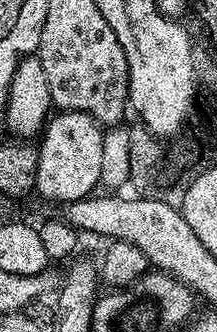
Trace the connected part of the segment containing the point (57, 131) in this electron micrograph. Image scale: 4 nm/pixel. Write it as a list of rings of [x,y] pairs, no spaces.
[[[56,112],[48,120],[37,145],[39,158],[34,192],[40,193],[47,201],[59,201],[58,203],[80,201],[83,197],[92,196],[102,175],[104,132],[104,126],[94,121],[87,113]]]

